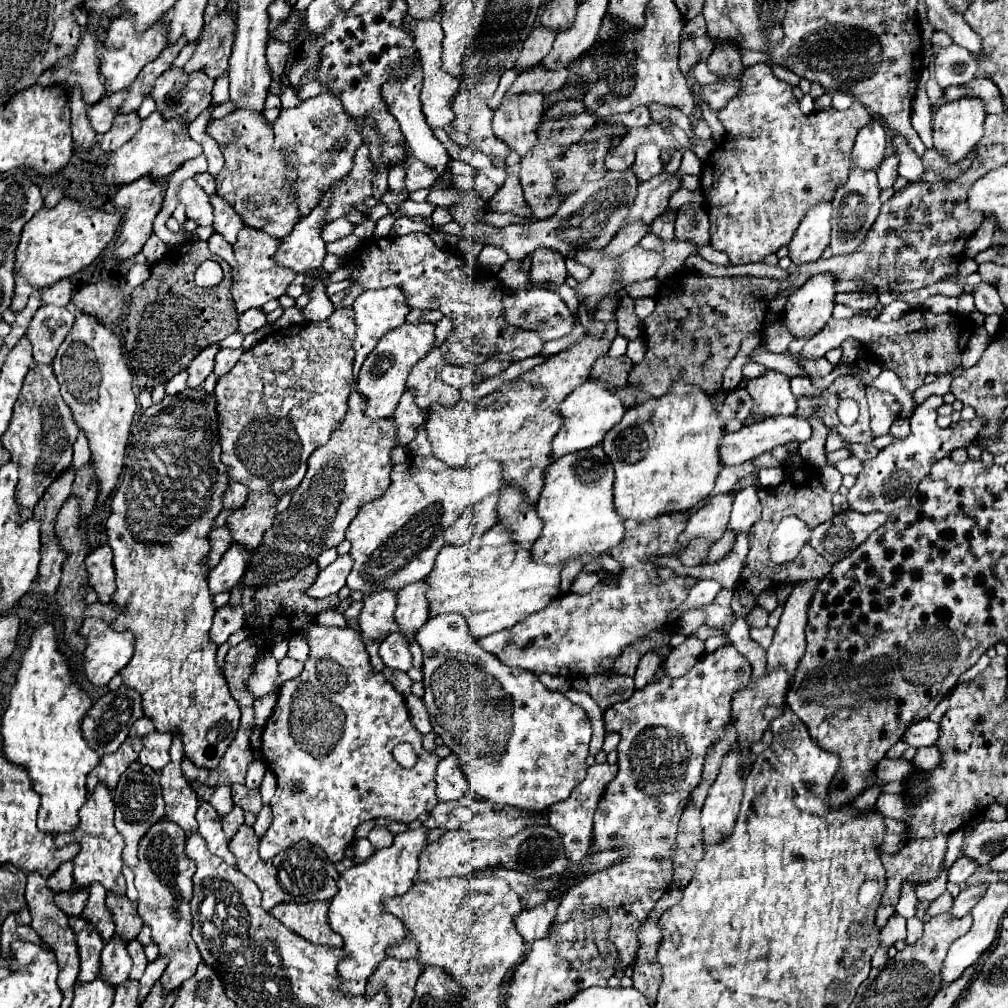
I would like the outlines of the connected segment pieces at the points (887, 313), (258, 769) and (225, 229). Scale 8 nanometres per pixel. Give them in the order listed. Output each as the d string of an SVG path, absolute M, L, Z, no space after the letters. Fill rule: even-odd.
M897 300L885 306L878 317L883 322L890 322L898 320L904 315L904 313L907 313L909 310L910 308L906 303Z
M255 760L255 762L249 766L249 772L247 772L245 784L247 784L249 788L259 788L259 784L261 784L261 780L263 780L265 772L267 772L267 766L265 766L263 762Z
M217 192L211 194L209 198L211 198L211 204L215 208L215 216L217 216L217 224L213 224L215 226L215 232L219 232L221 236L225 236L225 240L229 244L233 244L235 238L237 238L237 232L243 226L241 216L235 212L233 204L227 202L225 198L221 198Z

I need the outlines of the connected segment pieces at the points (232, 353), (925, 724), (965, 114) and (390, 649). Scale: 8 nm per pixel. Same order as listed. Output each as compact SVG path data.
M221 348L215 356L215 368L213 368L217 372L217 376L229 372L229 368L233 368L233 364L241 358L243 352L245 352L243 348L235 348L235 350L233 348Z
M921 720L921 722L913 724L911 728L907 728L903 740L907 740L909 746L921 748L921 746L933 746L937 742L939 734L941 734L941 728L937 722Z
M965 96L941 104L933 112L933 142L949 162L961 160L983 136L985 102Z
M393 632L385 636L379 648L379 656L385 666L407 672L413 666L413 656L409 650L409 644L405 642L405 636L401 632Z

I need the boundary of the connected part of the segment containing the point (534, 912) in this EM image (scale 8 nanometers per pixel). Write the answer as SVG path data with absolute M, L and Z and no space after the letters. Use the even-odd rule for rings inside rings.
M549 900L545 906L525 910L517 918L517 932L521 934L525 944L533 944L535 940L541 940L551 934L551 924L555 920L557 906L559 906L557 900Z

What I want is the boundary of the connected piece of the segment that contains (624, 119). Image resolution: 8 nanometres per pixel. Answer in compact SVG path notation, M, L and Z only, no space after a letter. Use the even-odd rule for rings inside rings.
M639 106L630 113L611 116L611 122L621 122L630 128L644 127L652 123L650 112L646 106Z

